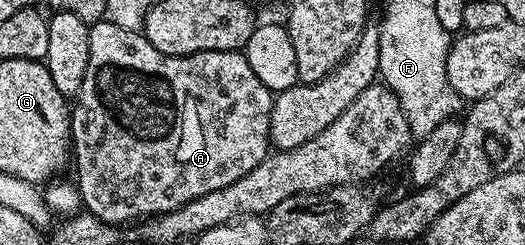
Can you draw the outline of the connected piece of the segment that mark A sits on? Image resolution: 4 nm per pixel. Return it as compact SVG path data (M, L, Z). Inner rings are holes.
M108 19L97 20L95 24L89 27L90 34L90 58L86 62L86 74L82 78L82 86L78 93L78 101L80 104L73 103L70 108L70 119L72 122L72 146L71 155L74 157L74 168L76 164L76 176L74 183L80 191L80 197L83 200L83 207L87 209L91 215L96 216L102 222L113 226L121 226L127 220L136 220L139 216L143 218L151 218L160 216L164 212L173 212L174 209L182 207L186 202L190 202L194 198L202 198L202 194L210 194L210 190L222 190L222 186L230 186L230 182L238 182L238 178L242 178L246 174L250 174L250 170L254 170L254 166L258 166L267 156L270 155L270 118L272 117L272 102L274 93L266 86L262 86L262 81L258 79L258 74L254 74L254 70L250 70L250 62L245 58L243 51L235 52L195 52L189 56L171 56L170 54L162 54L162 50L158 50L154 46L150 46L150 42L144 36L143 31L135 32L134 30L126 30L122 26L114 26L114 22Z

